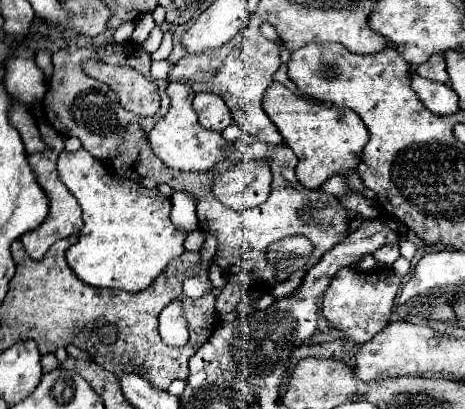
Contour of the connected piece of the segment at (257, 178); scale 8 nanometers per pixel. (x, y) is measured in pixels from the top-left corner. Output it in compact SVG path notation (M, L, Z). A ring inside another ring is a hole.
M242 161L218 173L214 195L232 209L250 209L266 201L270 193L270 167L266 161Z

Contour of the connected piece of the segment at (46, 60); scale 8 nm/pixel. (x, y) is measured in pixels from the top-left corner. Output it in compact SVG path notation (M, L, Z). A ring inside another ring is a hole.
M36 51L36 65L42 69L44 79L48 81L52 77L52 59L48 51Z

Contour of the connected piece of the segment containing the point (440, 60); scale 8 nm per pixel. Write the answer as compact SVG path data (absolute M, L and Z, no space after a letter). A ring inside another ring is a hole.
M432 55L426 63L418 65L416 67L416 73L426 77L426 79L432 79L432 81L438 81L438 83L446 83L448 81L448 73L446 73L446 61L442 55Z

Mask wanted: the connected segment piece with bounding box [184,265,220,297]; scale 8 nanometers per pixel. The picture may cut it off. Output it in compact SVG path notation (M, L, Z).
M208 265L202 267L202 269L204 269L204 271L202 271L198 277L188 277L188 279L184 281L184 295L186 295L186 297L202 297L206 289L212 289L214 295L220 293L220 289L214 289L214 287L210 285L210 281L208 281Z

